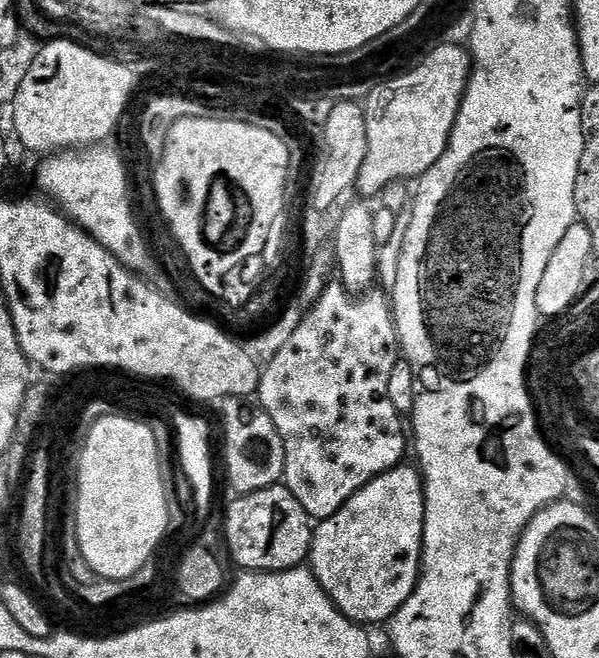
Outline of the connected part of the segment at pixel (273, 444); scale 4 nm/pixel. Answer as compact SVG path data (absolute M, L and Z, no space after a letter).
M227 396L219 401L220 420L224 423L224 468L232 483L233 493L243 494L254 490L266 490L284 479L286 450L278 434L278 426L261 408L248 398Z

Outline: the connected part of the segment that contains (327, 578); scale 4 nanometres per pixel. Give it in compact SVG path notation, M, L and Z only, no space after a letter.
M412 468L383 472L362 486L329 520L319 521L312 534L310 567L316 581L340 613L361 626L391 621L420 579L424 482L421 473Z

